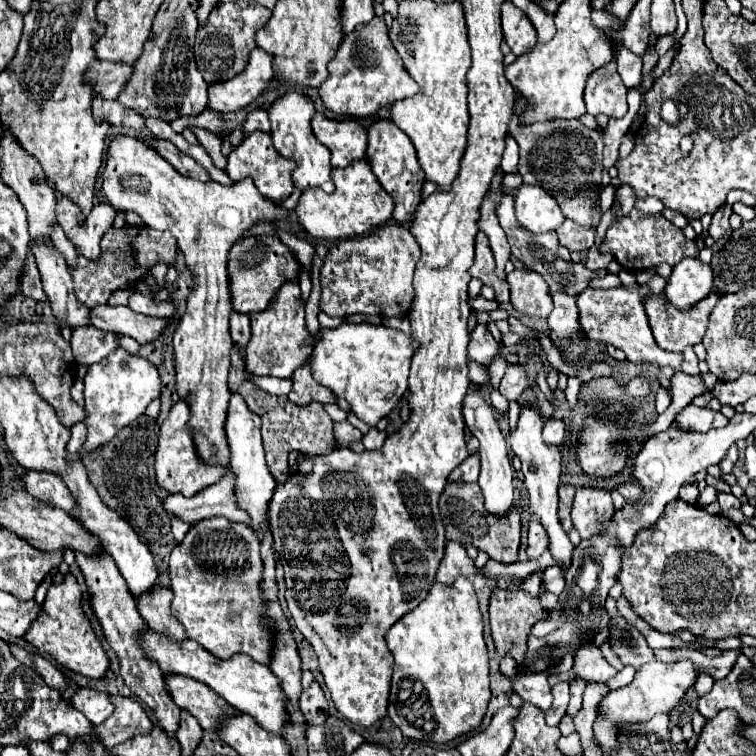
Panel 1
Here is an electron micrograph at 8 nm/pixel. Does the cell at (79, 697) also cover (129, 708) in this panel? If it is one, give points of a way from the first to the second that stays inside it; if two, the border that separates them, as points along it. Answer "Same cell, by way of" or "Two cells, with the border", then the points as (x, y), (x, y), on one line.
Two cells, with the border (94, 727), (107, 721), (108, 717), (114, 713), (115, 707), (111, 696)

